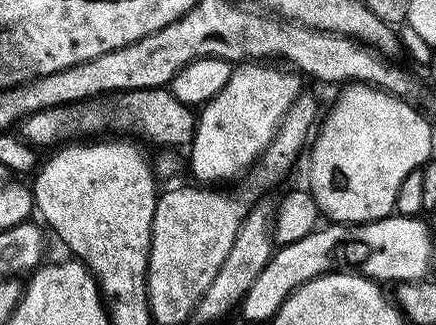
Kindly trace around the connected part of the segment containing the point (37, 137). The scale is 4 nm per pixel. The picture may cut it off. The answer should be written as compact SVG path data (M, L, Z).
M137 88L129 92L124 92L118 97L119 108L115 104L99 104L103 102L71 102L66 106L48 106L40 112L34 112L22 119L18 125L17 132L27 144L32 146L40 146L39 144L58 145L60 142L71 142L79 136L87 132L99 132L95 134L103 134L106 128L120 128L120 133L127 134L131 128L131 124L135 128L140 128L139 132L143 136L148 136L155 144L159 146L183 146L190 145L191 139L195 136L195 126L197 123L196 113L193 111L192 105L182 104L173 98L173 94L167 88Z

